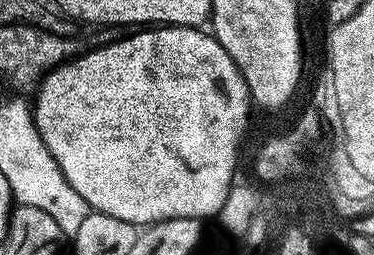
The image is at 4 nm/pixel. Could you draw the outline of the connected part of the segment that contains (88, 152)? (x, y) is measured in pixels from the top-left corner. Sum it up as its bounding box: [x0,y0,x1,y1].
[31,26,241,228]

